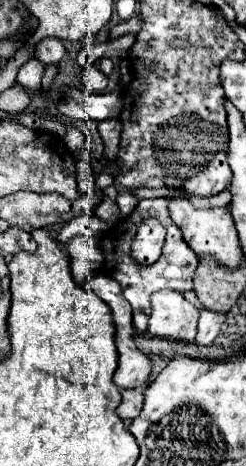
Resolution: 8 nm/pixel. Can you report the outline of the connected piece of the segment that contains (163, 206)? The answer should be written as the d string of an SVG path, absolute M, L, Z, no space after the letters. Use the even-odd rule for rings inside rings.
M145 199L145 201L139 201L135 211L127 219L121 219L111 231L107 231L101 237L99 245L101 245L103 255L105 255L103 271L107 273L107 269L109 269L111 277L115 277L121 283L121 287L127 289L127 301L133 305L133 325L141 333L147 329L147 317L151 313L151 293L155 293L159 289L173 289L173 291L179 291L179 293L187 293L187 291L193 289L193 275L197 271L199 261L197 261L197 255L185 243L181 231L173 223L173 219L169 217L169 199ZM149 217L159 219L161 225L167 229L167 241L163 245L163 253L161 253L161 259L157 259L157 263L139 265L131 257L131 245L135 241L135 233L137 233L139 225Z

